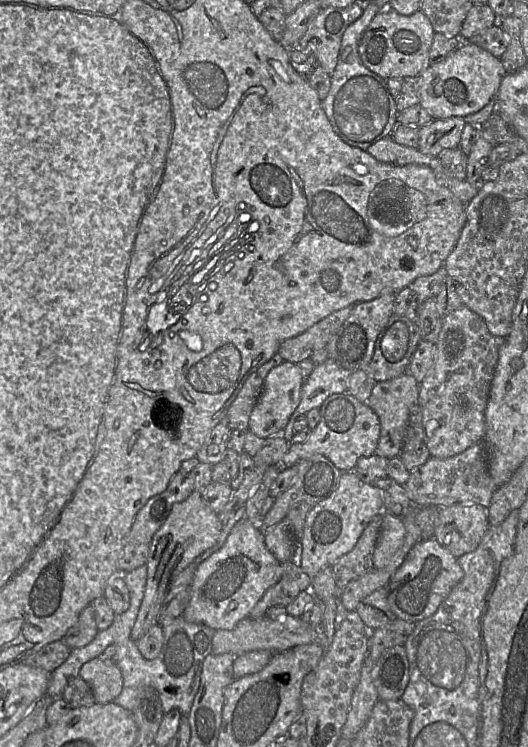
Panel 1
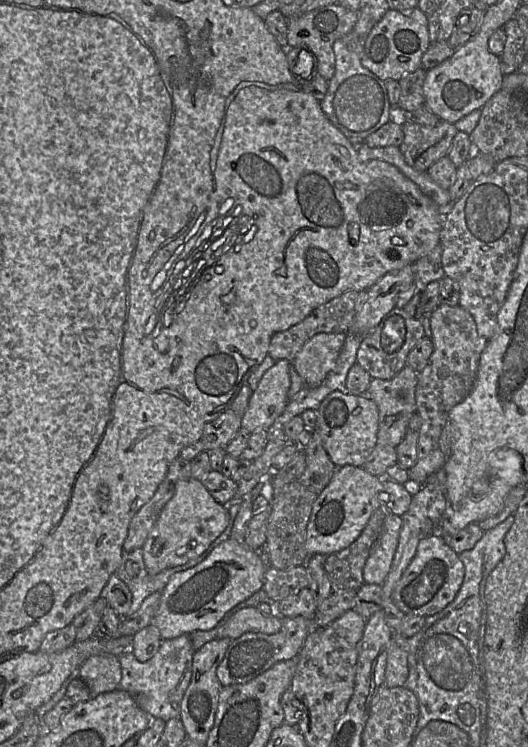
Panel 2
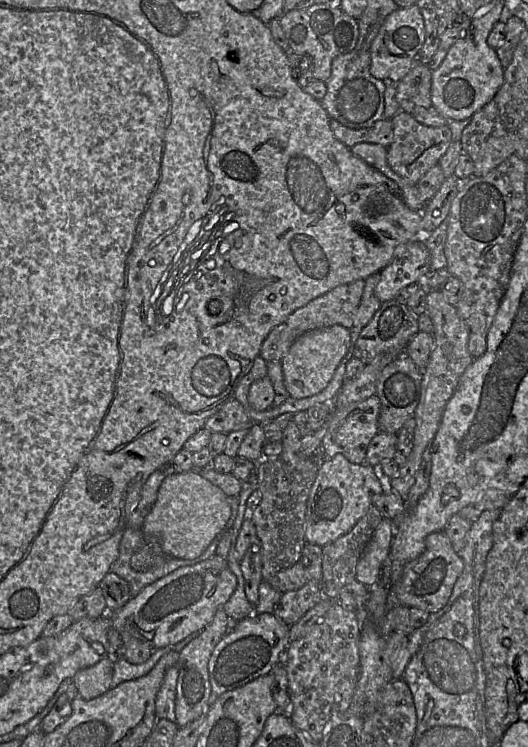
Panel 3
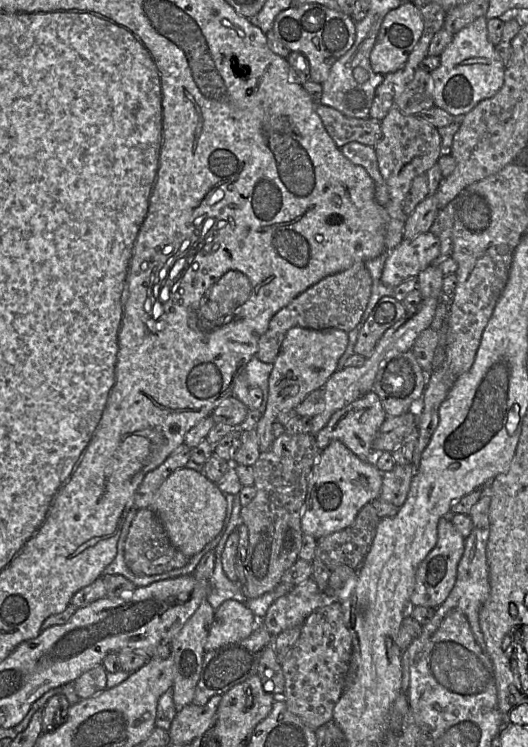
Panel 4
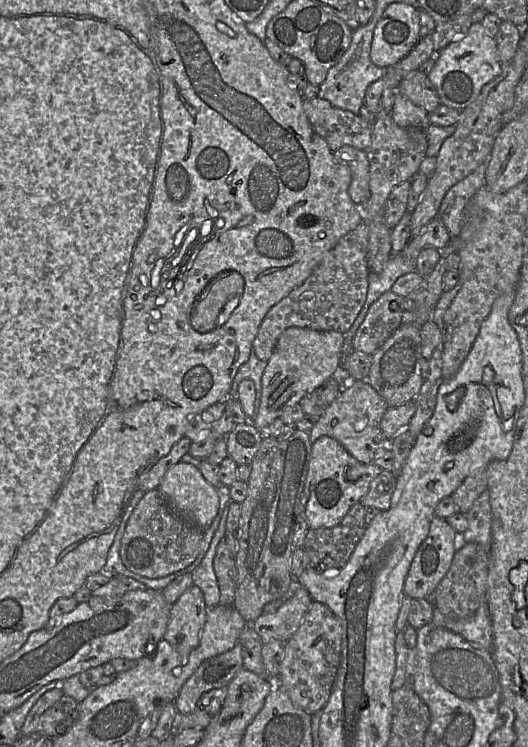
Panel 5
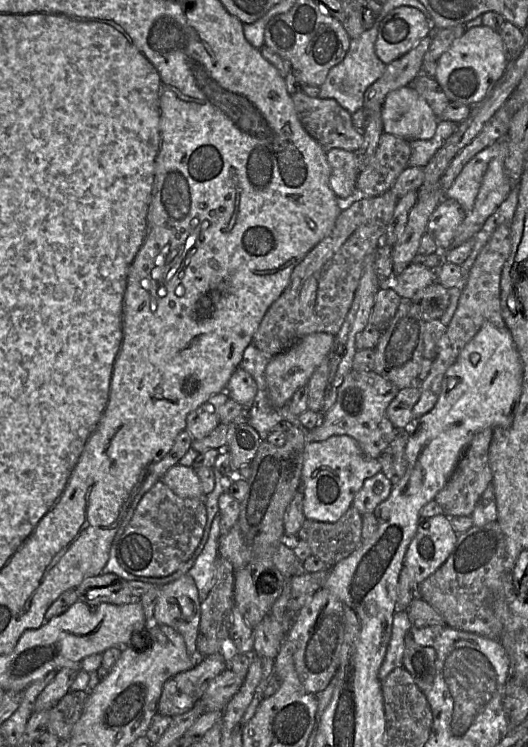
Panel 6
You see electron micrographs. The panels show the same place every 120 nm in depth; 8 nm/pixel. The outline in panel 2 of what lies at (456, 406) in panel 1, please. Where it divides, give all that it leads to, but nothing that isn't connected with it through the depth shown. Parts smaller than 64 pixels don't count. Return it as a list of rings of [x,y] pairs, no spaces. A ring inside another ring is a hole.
[[[441,303],[429,316],[429,324],[433,353],[428,364],[418,373],[418,383],[416,386],[416,412],[421,419],[417,442],[417,461],[413,467],[407,470],[409,480],[404,484],[412,495],[419,491],[428,477],[441,469],[446,462],[447,456],[443,453],[439,445],[441,433],[446,425],[450,410],[470,394],[477,377],[481,353],[488,342],[487,339],[478,334],[472,315],[459,305],[448,306]]]

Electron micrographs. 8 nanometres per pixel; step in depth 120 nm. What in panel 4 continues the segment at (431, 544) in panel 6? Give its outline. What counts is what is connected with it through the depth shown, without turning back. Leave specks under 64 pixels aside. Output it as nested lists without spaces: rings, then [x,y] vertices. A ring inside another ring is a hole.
[[[448,516],[438,522],[438,539],[435,547],[419,564],[415,575],[415,586],[409,601],[415,606],[439,607],[448,597],[457,579],[459,561],[464,552],[465,538],[455,528]]]

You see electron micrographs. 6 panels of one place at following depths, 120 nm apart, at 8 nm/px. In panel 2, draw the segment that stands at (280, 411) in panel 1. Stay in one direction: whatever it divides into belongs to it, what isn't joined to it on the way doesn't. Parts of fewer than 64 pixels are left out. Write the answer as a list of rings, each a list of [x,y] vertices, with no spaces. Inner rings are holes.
[[[277,360],[264,372],[241,417],[241,428],[248,432],[267,430],[283,413],[289,402],[290,363]]]

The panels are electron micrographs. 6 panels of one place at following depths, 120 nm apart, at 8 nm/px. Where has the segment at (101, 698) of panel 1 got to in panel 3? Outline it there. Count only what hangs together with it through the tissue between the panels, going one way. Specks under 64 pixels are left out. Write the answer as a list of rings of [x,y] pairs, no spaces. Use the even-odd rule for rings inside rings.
[[[107,657],[93,666],[81,669],[73,677],[78,697],[96,698],[112,688],[114,663]]]

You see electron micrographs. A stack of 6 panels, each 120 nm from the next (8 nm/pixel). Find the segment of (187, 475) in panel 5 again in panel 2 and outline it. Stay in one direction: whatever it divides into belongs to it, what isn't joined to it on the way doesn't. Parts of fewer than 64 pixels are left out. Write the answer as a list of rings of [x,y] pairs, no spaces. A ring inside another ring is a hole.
[[[189,477],[177,481],[173,497],[163,507],[142,547],[147,572],[155,575],[201,556],[222,534],[228,522],[229,511],[215,501],[200,480]]]

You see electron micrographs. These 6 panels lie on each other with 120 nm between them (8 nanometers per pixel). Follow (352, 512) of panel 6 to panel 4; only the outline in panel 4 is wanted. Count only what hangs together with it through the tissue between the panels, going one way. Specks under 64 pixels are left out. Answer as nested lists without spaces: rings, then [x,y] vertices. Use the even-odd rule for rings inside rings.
[[[369,502],[362,507],[352,524],[317,539],[310,579],[316,581],[321,591],[330,592],[329,580],[335,571],[339,569],[359,570],[372,545],[380,519],[372,502]]]

